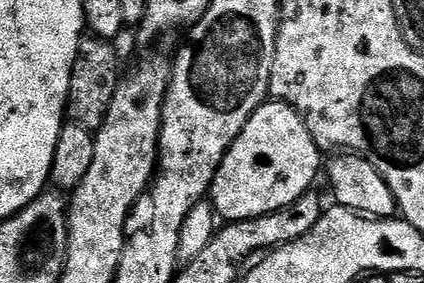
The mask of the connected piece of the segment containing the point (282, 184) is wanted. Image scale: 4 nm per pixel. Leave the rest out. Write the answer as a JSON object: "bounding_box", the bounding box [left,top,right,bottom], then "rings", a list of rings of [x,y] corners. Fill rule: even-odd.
{"bounding_box":[211,101,322,221],"rings":[[[266,101],[258,107],[257,112],[249,118],[247,125],[239,133],[239,137],[229,147],[223,157],[219,169],[213,178],[211,202],[214,211],[225,221],[238,219],[257,219],[260,215],[270,215],[303,197],[305,192],[314,186],[317,170],[322,170],[322,152],[315,145],[307,125],[301,115],[288,103]]]}

